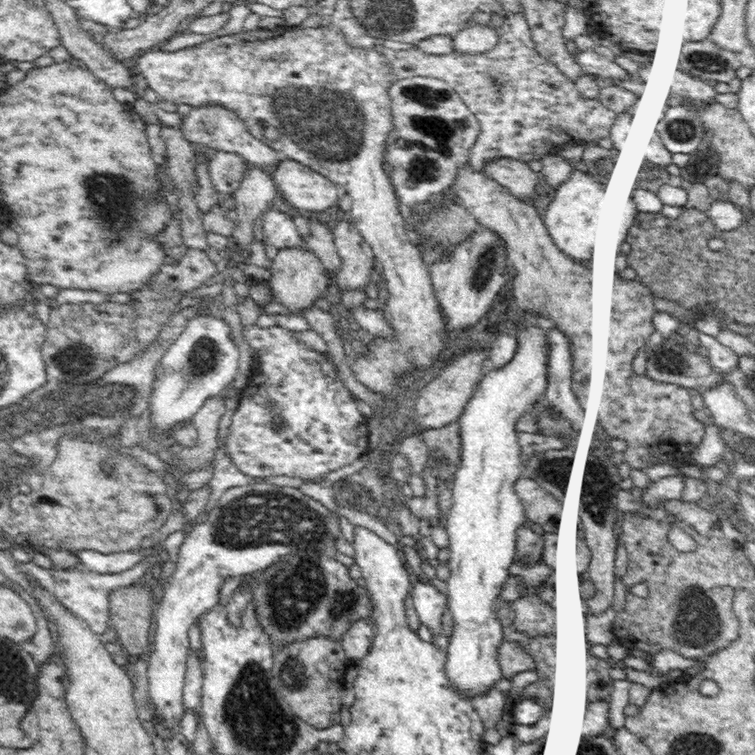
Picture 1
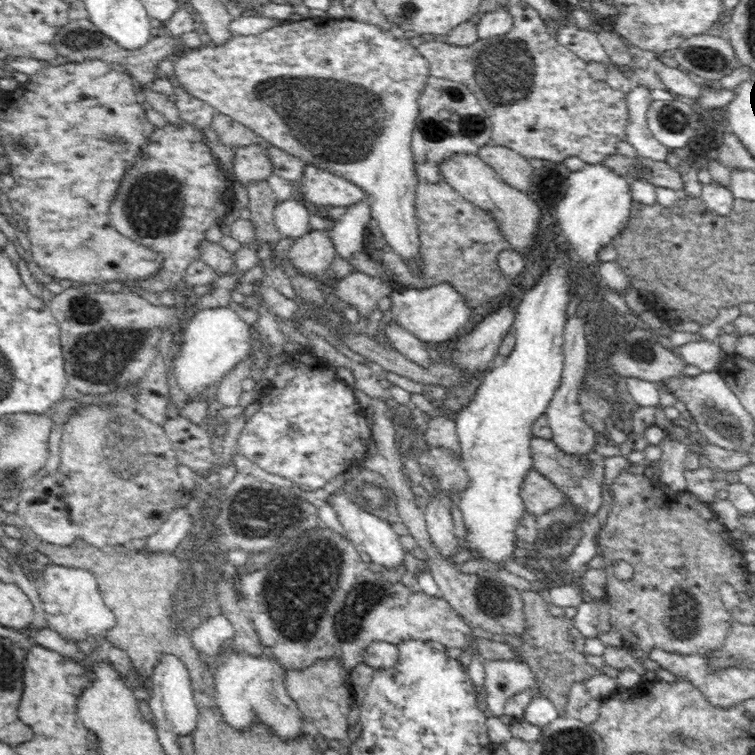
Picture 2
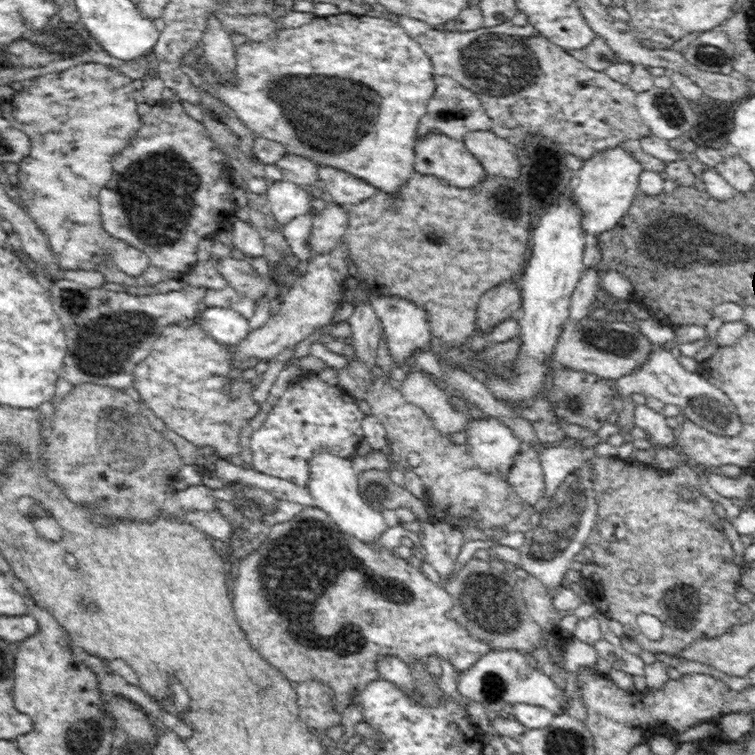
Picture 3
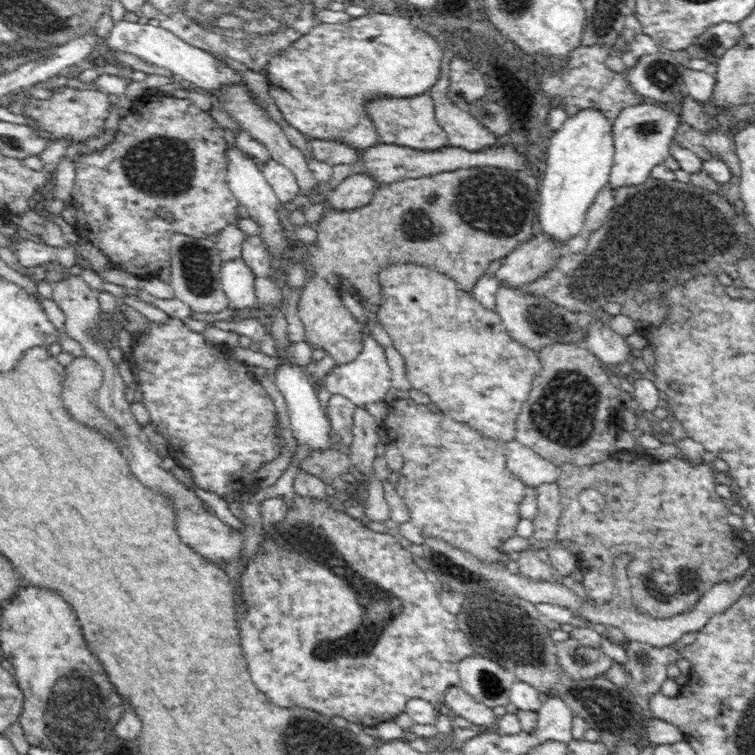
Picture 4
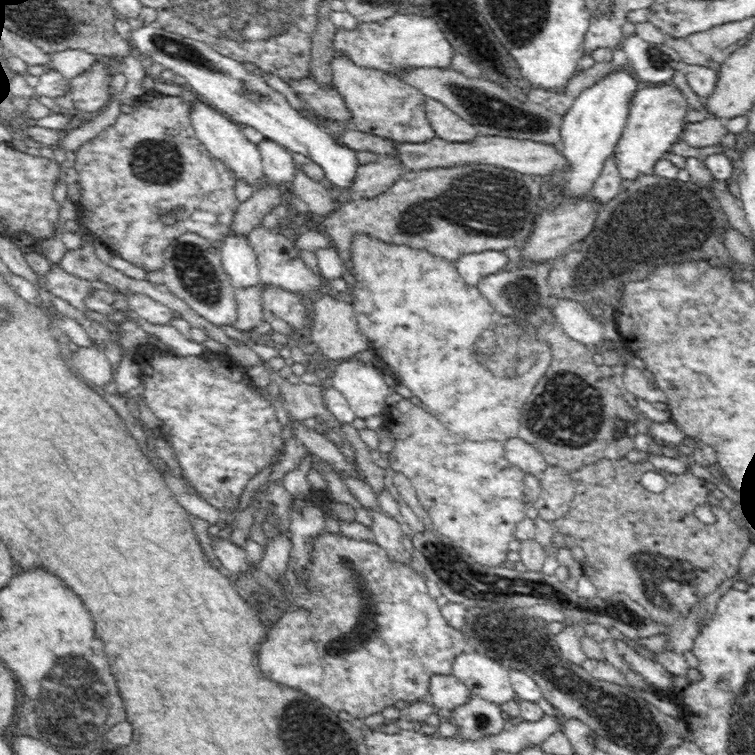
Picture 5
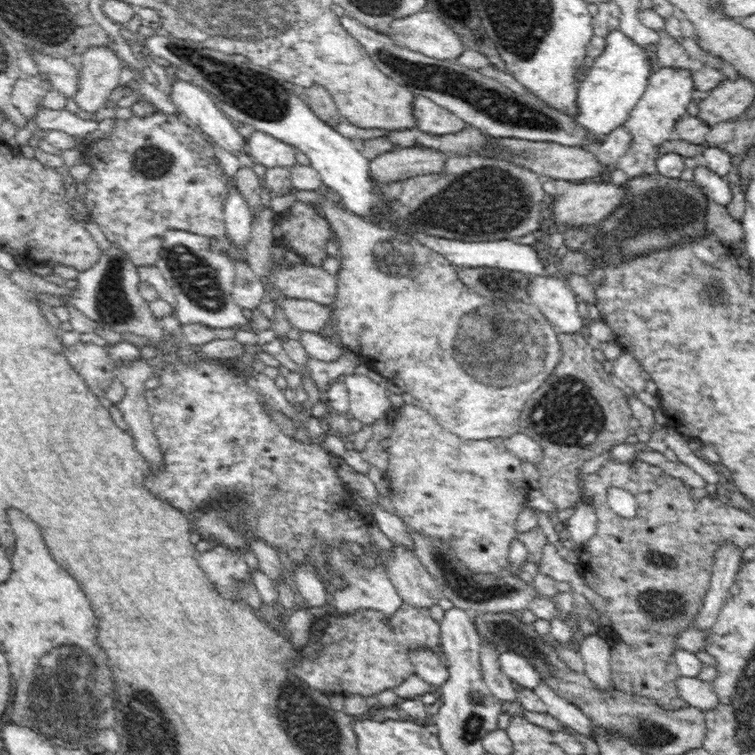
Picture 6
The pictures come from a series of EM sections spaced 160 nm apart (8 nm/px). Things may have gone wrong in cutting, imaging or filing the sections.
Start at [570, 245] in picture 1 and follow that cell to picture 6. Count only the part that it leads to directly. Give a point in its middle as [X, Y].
[669, 91]

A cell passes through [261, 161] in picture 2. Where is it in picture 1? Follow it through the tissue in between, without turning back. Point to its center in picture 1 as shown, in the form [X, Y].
[226, 169]

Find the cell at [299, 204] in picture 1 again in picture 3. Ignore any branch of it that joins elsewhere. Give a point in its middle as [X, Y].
[348, 190]

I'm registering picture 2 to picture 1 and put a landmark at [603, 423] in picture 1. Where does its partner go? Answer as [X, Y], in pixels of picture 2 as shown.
[599, 422]

